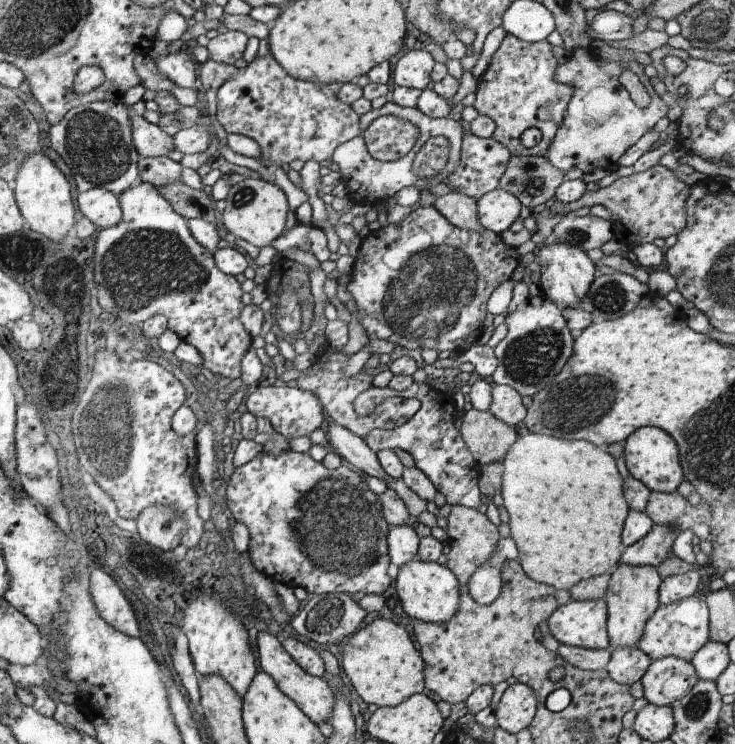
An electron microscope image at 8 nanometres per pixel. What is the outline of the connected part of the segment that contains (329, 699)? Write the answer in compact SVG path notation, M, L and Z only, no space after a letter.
M261 632L258 635L257 646L258 658L261 658L262 670L271 674L277 682L277 685L281 687L281 690L286 695L289 695L318 726L320 726L322 722L328 722L333 714L337 696L334 690L331 690L331 686L326 678L315 677L304 670L302 666L294 660L293 655L285 649L284 644L280 643L272 634Z

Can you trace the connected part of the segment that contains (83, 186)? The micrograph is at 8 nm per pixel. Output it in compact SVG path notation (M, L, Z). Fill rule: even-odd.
M94 101L75 106L66 116L50 127L51 147L69 166L78 192L102 187L120 196L132 182L140 184L140 168L136 168L138 152L132 144L129 110L123 102Z

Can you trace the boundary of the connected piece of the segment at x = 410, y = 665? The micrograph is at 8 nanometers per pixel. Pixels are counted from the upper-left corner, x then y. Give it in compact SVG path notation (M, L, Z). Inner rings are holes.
M383 617L357 630L341 647L342 668L362 701L378 707L395 707L424 690L425 666L408 632Z

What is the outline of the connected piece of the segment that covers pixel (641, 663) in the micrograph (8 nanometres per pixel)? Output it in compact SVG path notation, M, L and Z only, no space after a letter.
M637 646L616 647L611 651L611 657L605 669L612 680L630 687L646 674L651 661L651 658Z

